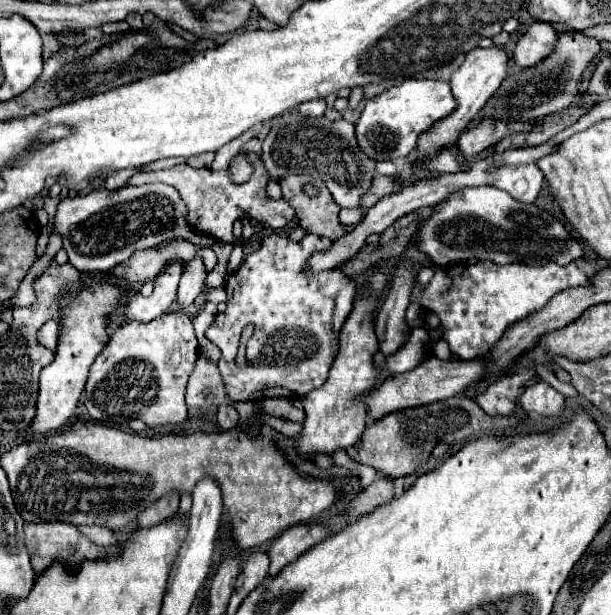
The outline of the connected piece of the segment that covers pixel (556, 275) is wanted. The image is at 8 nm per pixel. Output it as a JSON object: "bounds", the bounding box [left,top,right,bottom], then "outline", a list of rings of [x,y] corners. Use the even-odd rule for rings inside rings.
{"bounds":[411,260,589,360],"outline":[[[481,260],[477,264],[453,266],[453,282],[451,268],[435,268],[435,264],[431,268],[435,270],[433,280],[423,288],[415,284],[415,296],[411,300],[421,302],[425,310],[441,318],[443,338],[451,352],[463,360],[485,356],[513,322],[543,308],[543,304],[547,304],[547,300],[557,292],[589,282],[589,276],[583,274],[575,262],[567,266],[559,266],[555,262],[543,266],[527,266],[519,262],[499,266],[495,262]]]}

